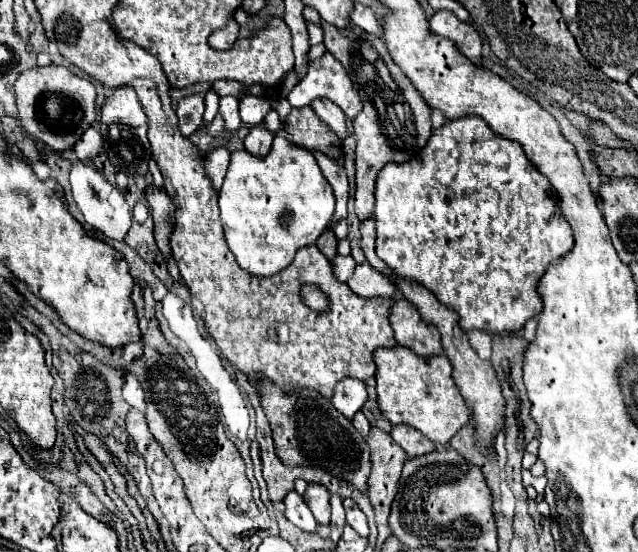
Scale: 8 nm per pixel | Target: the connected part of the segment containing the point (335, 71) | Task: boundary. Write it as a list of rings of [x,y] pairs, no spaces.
[[[324,52],[320,58],[312,60],[306,78],[302,78],[288,94],[288,102],[295,108],[308,106],[314,98],[330,98],[352,119],[363,108],[352,80],[330,52]]]

